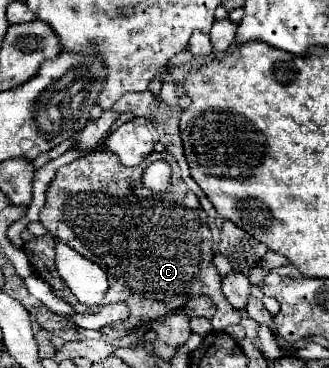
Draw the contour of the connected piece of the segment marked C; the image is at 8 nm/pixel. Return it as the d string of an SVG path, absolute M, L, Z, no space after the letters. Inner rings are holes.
M97 150L67 166L61 166L47 190L47 204L39 216L49 236L41 236L25 244L25 254L33 266L35 276L41 276L57 294L65 296L75 310L93 310L79 306L67 284L55 270L55 238L75 248L81 256L103 266L109 278L109 292L105 304L125 302L131 314L153 320L167 312L181 308L187 300L205 294L213 298L217 312L213 316L213 330L225 330L239 324L239 310L233 310L221 292L221 276L213 264L213 240L207 226L199 198L185 186L177 160L167 150L151 152L141 166L127 168L113 152ZM151 160L167 160L175 170L173 190L155 194L141 184L141 172Z

